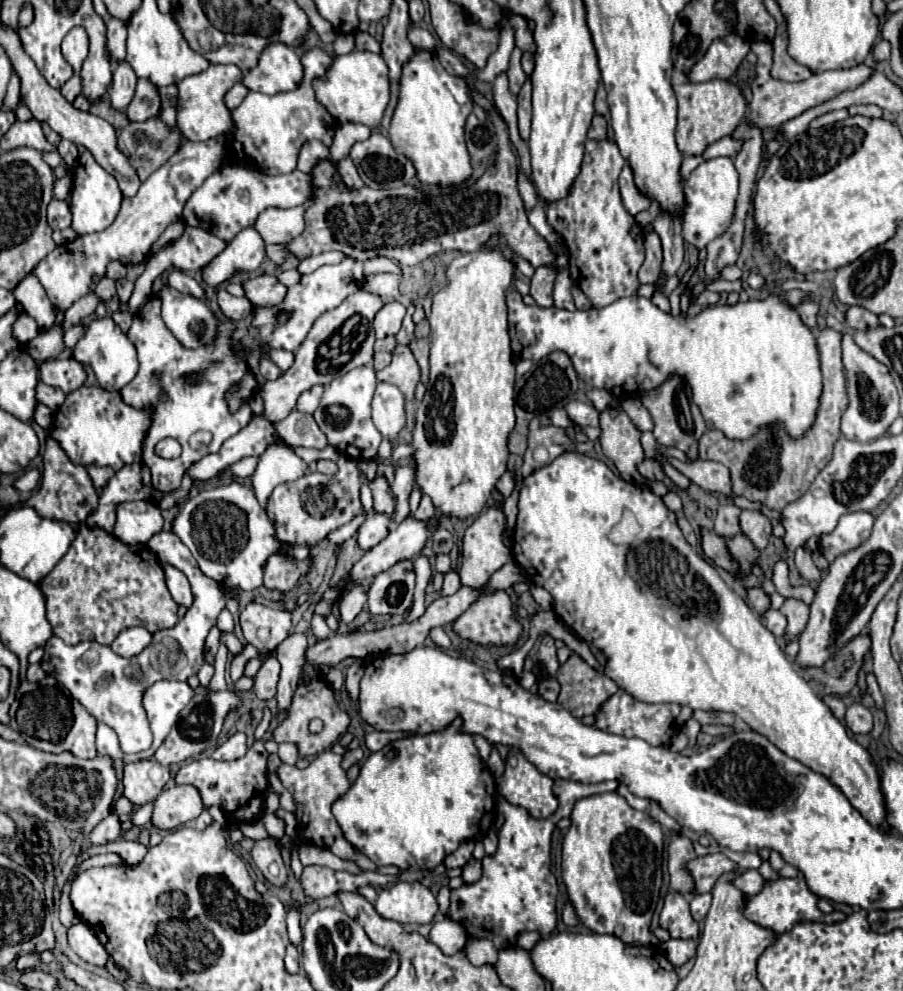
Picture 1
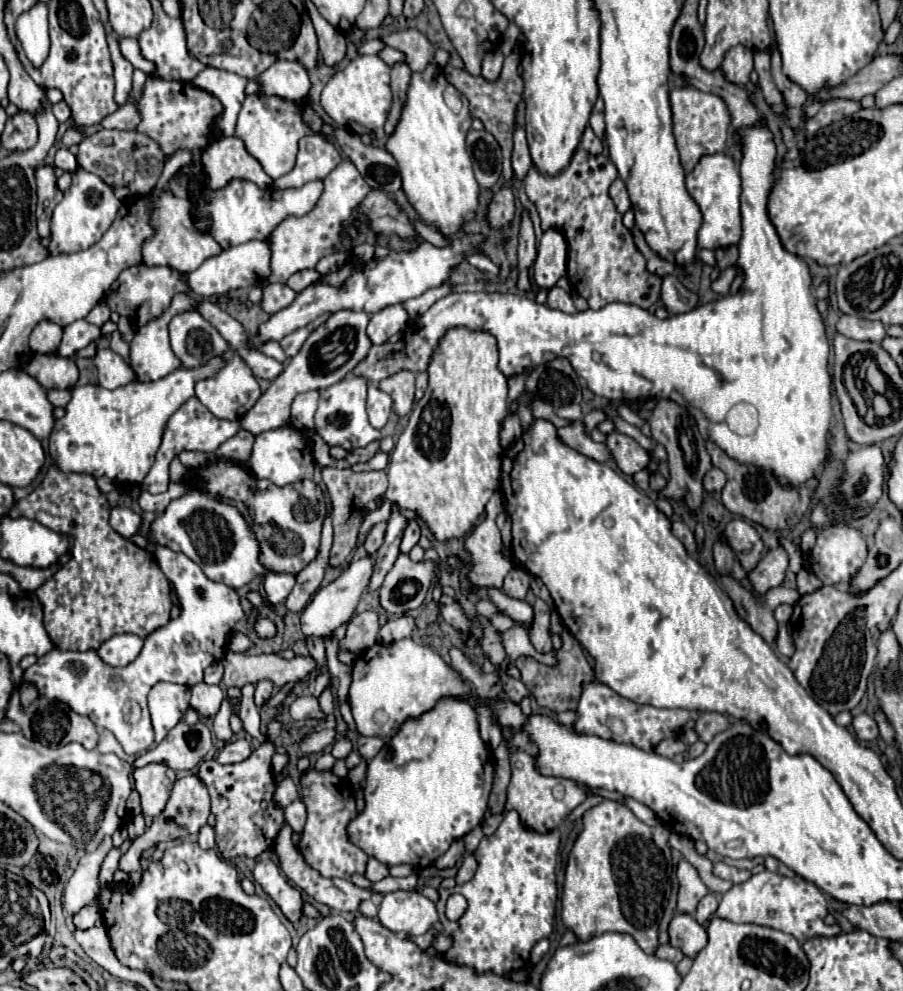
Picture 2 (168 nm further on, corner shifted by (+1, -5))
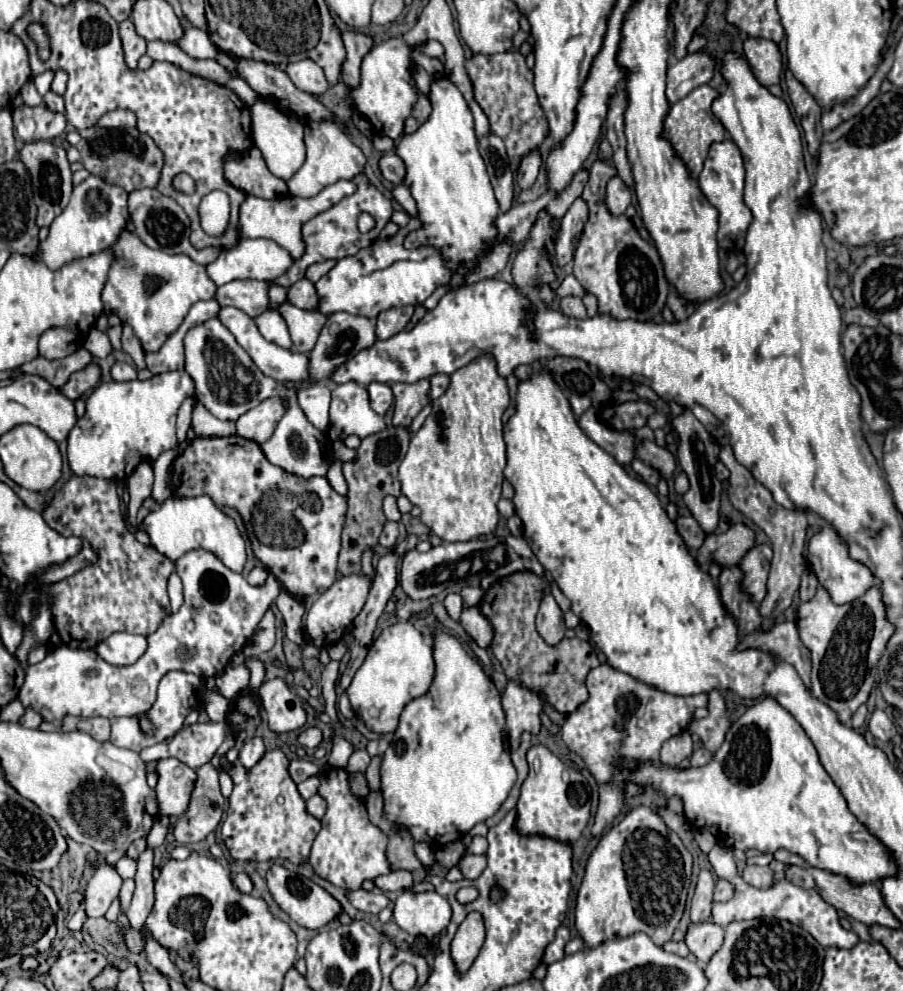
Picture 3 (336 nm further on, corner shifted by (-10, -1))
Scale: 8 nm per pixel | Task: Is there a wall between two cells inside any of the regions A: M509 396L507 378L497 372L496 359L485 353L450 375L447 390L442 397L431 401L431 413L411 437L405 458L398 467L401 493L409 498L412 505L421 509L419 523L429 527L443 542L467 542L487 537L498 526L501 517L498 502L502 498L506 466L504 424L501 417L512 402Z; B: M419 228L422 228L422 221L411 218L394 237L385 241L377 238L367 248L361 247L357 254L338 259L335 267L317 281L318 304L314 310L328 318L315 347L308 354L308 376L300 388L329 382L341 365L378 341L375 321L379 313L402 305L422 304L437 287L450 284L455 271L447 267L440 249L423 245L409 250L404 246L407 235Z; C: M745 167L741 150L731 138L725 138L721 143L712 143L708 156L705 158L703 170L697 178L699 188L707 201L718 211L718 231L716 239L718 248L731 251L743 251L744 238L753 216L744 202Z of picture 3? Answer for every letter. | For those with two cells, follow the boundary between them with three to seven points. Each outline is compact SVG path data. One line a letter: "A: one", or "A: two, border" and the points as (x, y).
A: one
B: two, border (328, 316), (332, 312), (345, 311), (366, 316), (374, 321)
C: one

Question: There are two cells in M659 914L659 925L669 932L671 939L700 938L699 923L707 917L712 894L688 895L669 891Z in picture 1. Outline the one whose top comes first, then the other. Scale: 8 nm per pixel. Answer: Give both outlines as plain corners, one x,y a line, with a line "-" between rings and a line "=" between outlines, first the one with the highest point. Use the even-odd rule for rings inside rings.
669,891
666,895
659,914
660,928
667,930
671,939
698,940
700,926
691,916
691,895
677,891
=
705,893
701,895
691,895
690,911
691,916
698,923
704,921
707,917
708,910
711,907
712,894

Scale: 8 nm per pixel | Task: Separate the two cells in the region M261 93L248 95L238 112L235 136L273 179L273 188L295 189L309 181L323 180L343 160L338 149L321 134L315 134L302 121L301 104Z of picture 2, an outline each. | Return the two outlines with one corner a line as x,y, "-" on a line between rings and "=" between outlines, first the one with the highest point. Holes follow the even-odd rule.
261,93
248,95
238,112
235,136
241,139
246,150
263,166
264,172
276,180
292,171
297,157
298,142
305,135
313,134
302,121
301,104
304,101
289,101
281,97
=
321,134
300,138
292,171
273,180
273,188
295,189
309,181
323,180
343,160
338,149

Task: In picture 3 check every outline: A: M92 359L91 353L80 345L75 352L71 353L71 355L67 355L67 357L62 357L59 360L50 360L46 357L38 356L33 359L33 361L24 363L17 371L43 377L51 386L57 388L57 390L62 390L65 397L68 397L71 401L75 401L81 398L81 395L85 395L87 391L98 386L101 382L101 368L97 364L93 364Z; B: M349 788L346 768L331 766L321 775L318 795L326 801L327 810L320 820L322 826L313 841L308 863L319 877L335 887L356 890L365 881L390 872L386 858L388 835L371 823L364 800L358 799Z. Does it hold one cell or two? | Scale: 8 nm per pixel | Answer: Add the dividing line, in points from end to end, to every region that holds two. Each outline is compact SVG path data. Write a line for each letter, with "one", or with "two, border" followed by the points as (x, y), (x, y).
A: two, border (92, 363), (76, 370), (64, 383), (62, 390)
B: one

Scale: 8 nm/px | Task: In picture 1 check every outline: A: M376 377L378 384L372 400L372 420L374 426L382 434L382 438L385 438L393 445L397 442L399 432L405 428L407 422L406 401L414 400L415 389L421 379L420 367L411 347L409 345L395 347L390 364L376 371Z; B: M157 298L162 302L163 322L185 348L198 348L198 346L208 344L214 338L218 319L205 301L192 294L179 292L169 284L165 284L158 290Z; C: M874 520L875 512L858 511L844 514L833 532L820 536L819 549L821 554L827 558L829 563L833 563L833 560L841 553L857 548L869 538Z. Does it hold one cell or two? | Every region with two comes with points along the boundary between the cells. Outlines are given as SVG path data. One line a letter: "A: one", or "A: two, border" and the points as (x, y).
A: two, border (378, 381), (392, 383), (406, 400)
B: one
C: one

